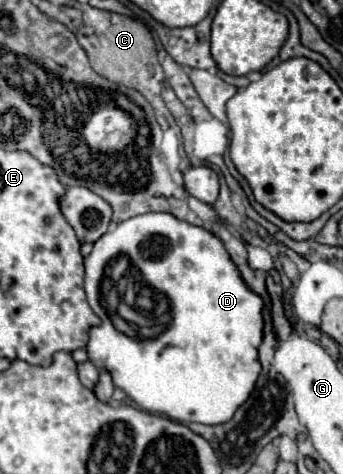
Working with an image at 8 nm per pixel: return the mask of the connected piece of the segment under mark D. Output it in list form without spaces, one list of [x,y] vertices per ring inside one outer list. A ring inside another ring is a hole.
[[[147,212],[147,214],[141,214],[141,216],[129,218],[129,220],[121,222],[121,224],[117,224],[117,226],[113,226],[111,230],[107,230],[107,232],[93,244],[91,254],[85,258],[85,284],[83,284],[83,290],[85,290],[85,294],[87,294],[87,302],[89,302],[91,310],[101,318],[101,324],[91,326],[91,330],[89,330],[87,356],[89,356],[89,360],[93,362],[93,366],[95,366],[99,372],[103,372],[103,370],[109,372],[111,378],[113,378],[115,388],[121,388],[141,410],[151,412],[151,414],[165,414],[167,418],[177,420],[177,422],[183,422],[183,424],[185,424],[185,422],[199,422],[199,424],[215,426],[215,424],[225,424],[225,422],[229,422],[229,420],[233,418],[235,410],[249,398],[251,390],[255,388],[257,376],[259,376],[259,372],[261,372],[261,364],[259,364],[259,358],[257,358],[257,348],[259,348],[259,342],[261,342],[261,326],[263,326],[261,308],[263,308],[263,300],[261,300],[255,292],[251,292],[251,290],[247,288],[247,284],[241,280],[239,270],[237,270],[235,264],[231,262],[231,258],[229,258],[223,242],[221,242],[217,236],[213,236],[213,234],[209,234],[207,230],[197,228],[197,226],[193,226],[193,224],[185,224],[183,220],[177,220],[175,216],[169,216],[169,214],[165,214],[165,212],[161,212],[161,214],[157,214],[157,212]],[[119,254],[125,254],[125,256],[133,262],[133,266],[139,268],[143,280],[145,280],[153,290],[159,290],[161,294],[165,294],[167,300],[169,300],[171,318],[169,318],[169,324],[167,324],[161,332],[157,332],[157,336],[151,336],[151,338],[131,338],[131,336],[119,332],[119,330],[113,326],[113,322],[109,320],[107,312],[103,310],[103,306],[101,306],[101,288],[99,288],[99,286],[101,286],[103,270],[105,270],[105,266],[107,266],[113,258],[117,258]]]

